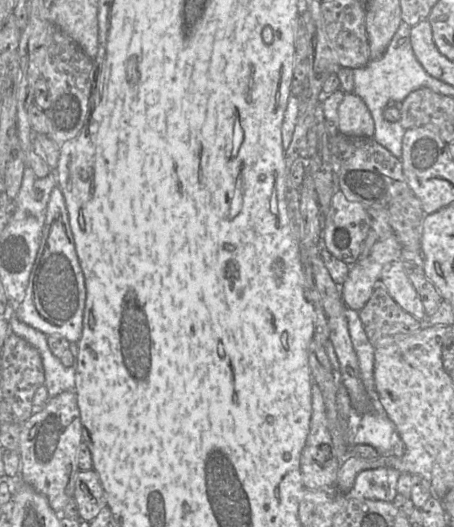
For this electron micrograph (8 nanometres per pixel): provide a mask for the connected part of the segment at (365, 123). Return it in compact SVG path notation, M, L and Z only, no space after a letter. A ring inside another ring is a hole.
M347 92L339 108L339 132L348 138L372 138L375 133L373 117L361 97Z

